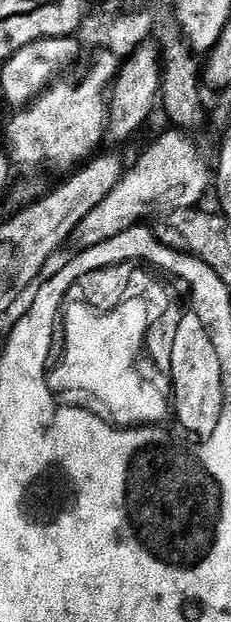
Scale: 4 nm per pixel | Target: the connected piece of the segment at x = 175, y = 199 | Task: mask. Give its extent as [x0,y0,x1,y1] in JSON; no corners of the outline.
[66,129,214,255]

